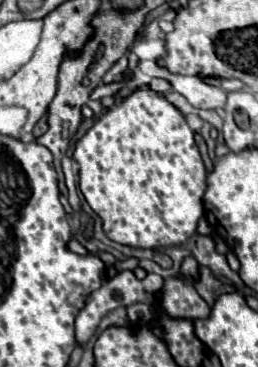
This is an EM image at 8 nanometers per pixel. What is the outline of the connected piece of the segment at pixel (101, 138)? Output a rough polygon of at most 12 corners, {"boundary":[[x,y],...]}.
{"boundary":[[147,86],[75,144],[109,240],[183,246],[207,170]]}

